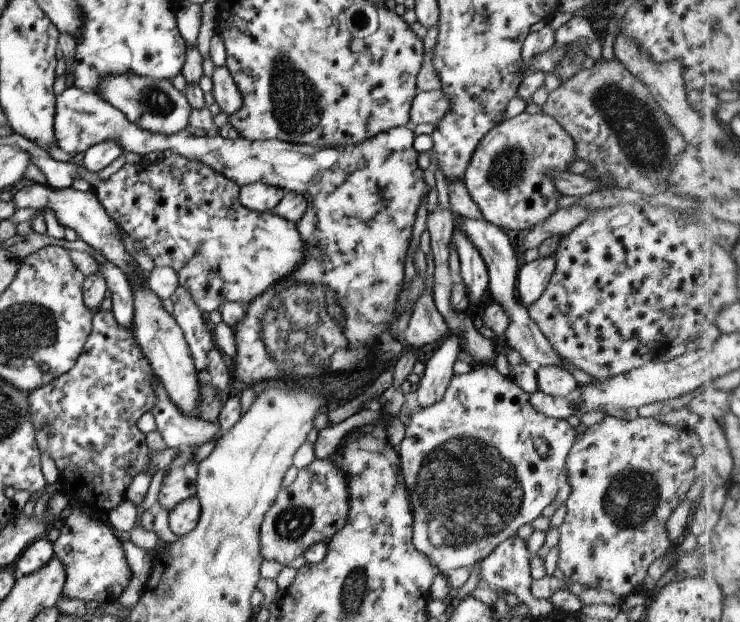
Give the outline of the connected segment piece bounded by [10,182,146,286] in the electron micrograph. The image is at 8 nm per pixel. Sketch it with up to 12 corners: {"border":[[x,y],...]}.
{"border":[[35,182],[17,190],[16,209],[48,208],[125,275],[143,284],[120,228],[93,191]]}

